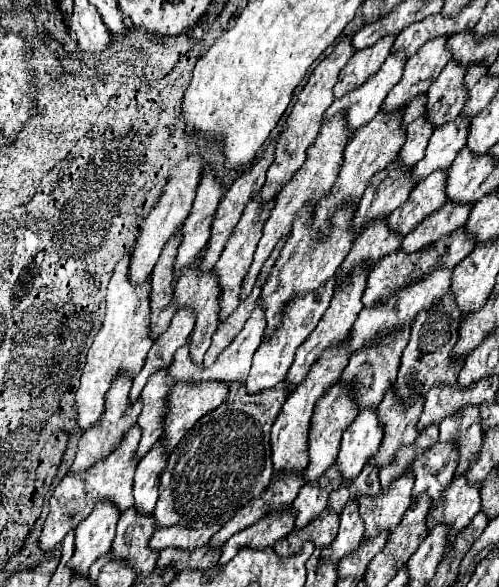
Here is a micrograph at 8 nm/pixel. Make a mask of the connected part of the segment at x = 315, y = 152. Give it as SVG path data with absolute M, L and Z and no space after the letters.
M335 114L333 118L329 118L329 122L323 122L317 142L307 150L307 160L305 160L303 166L297 170L297 174L293 174L293 178L283 186L283 190L281 190L279 196L277 196L277 204L275 204L269 220L267 220L265 226L263 226L263 236L261 236L259 246L257 246L257 250L255 250L253 264L251 264L251 268L249 268L247 278L243 280L241 298L247 298L247 296L251 294L251 288L253 288L253 284L255 284L255 280L257 280L257 274L259 274L261 266L265 264L265 260L269 258L271 250L275 248L275 244L277 244L285 234L291 232L291 226L293 226L293 220L295 220L299 208L301 208L307 200L319 202L319 200L331 190L331 186L335 184L335 178L337 178L337 174L339 174L341 162L343 162L343 150L345 150L347 140L349 140L349 130L345 130L345 118L341 118L341 114Z

